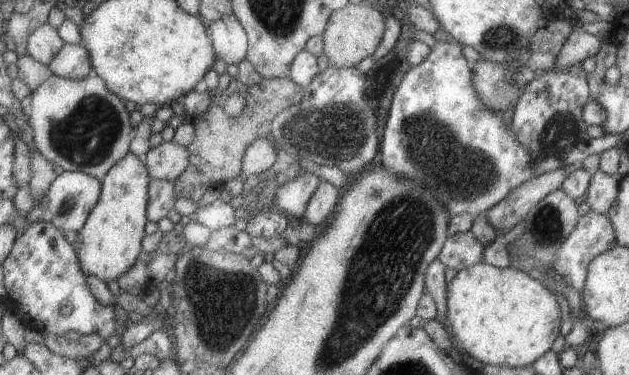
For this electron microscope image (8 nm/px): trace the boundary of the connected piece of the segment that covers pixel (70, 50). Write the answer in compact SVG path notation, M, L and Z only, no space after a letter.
M64 43L47 68L53 75L66 79L83 79L93 72L87 49L71 43Z

